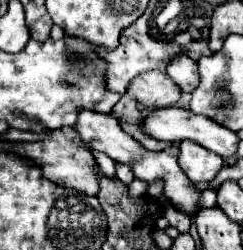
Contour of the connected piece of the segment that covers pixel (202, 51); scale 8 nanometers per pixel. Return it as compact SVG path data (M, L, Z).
M203 29L201 32L201 38L192 40L191 43L187 45L185 53L187 53L191 59L199 59L201 55L210 55L211 51L208 47L208 36L209 29Z

